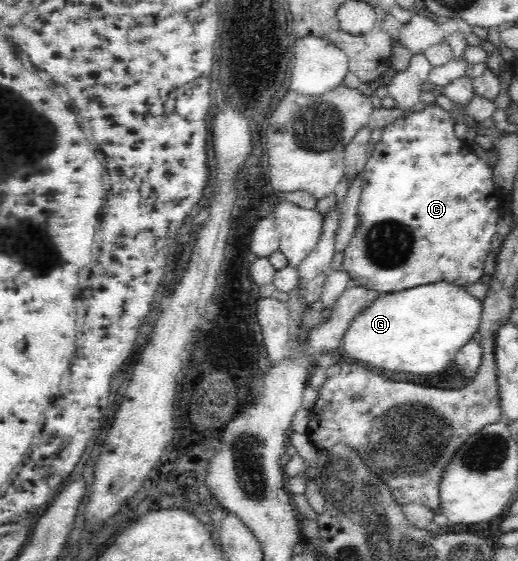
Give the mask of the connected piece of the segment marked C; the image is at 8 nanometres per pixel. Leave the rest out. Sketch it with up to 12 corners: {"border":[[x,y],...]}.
{"border":[[435,102],[390,123],[343,250],[356,285],[484,275],[493,169]]}

